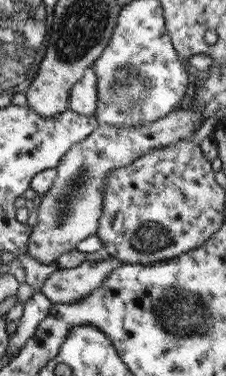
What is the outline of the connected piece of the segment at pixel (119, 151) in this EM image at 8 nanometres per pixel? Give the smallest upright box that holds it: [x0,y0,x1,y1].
[26,99,201,264]

